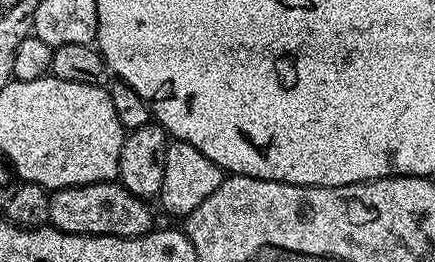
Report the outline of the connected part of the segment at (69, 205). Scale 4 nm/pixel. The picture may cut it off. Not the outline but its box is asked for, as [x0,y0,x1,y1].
[49,181,154,239]

